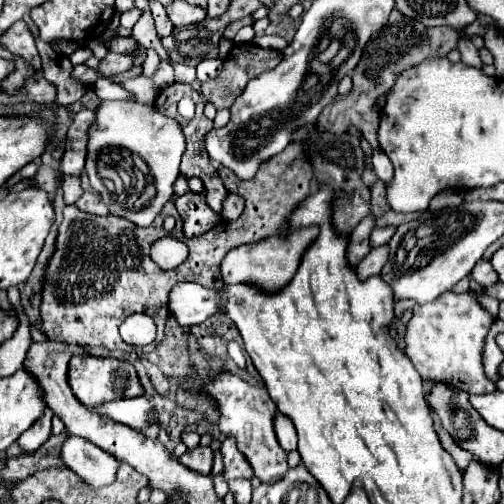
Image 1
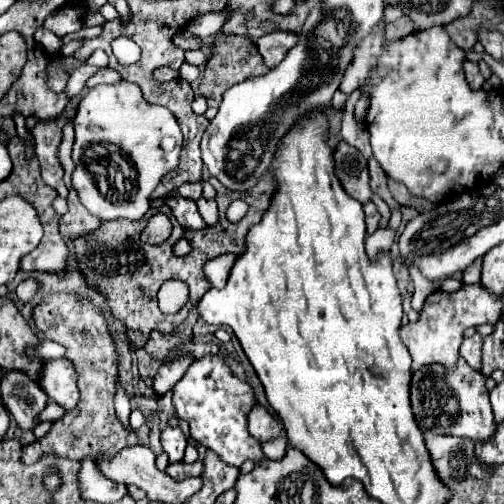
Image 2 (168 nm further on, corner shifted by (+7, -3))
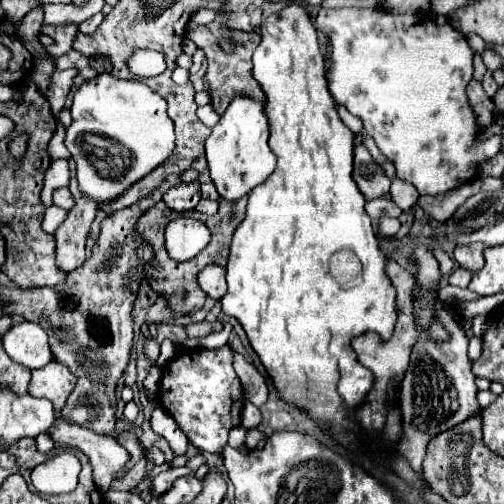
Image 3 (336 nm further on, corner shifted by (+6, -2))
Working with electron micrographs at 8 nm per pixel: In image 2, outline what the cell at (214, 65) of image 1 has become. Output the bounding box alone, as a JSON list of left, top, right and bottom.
[179,62,199,83]

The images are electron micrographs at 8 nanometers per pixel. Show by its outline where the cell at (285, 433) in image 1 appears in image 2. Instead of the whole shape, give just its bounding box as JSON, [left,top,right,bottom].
[248,404,281,442]

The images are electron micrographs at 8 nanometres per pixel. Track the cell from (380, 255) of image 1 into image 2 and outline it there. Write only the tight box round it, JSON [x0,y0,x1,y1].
[367,228,395,258]

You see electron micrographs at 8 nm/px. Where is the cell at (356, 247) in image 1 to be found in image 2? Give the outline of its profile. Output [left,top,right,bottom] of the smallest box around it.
[365,202,381,234]

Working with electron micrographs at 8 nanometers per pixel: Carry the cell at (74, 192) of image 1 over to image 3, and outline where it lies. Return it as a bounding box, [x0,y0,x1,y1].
[42,205,66,233]

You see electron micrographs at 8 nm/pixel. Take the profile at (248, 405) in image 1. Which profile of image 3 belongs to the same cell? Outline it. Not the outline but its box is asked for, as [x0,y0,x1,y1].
[158,345,244,455]

